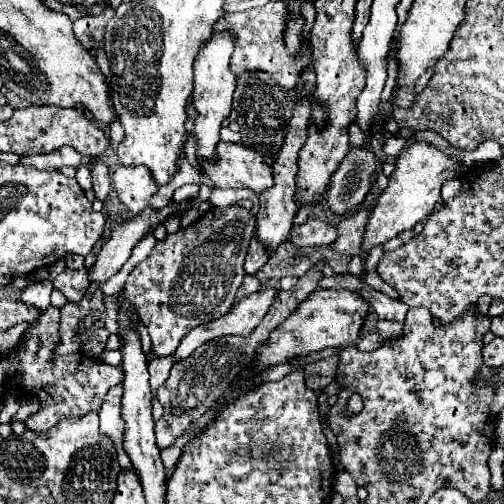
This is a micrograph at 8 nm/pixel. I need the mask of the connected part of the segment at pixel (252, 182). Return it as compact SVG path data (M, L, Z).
M219 142L219 164L207 164L207 176L217 188L249 188L255 194L271 188L273 170L265 160L243 144Z

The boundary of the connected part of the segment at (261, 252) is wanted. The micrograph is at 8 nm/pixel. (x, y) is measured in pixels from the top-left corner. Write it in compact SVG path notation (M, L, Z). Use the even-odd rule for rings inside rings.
M253 238L251 244L249 244L247 258L245 258L245 272L247 274L257 274L261 270L261 266L265 266L267 260L269 260L267 248L257 238Z

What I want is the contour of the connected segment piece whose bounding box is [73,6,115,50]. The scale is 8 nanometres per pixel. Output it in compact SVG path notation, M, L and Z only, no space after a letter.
M107 6L101 14L97 16L87 16L87 18L81 18L73 24L73 30L75 30L75 36L79 38L79 42L83 46L87 46L87 50L95 50L99 48L101 40L103 40L103 32L105 32L105 24L109 22L109 18L113 16L113 8Z

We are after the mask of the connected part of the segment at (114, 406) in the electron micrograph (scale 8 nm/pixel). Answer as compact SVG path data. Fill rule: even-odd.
M123 384L113 386L105 400L103 406L99 410L99 418L101 418L101 432L111 436L119 454L119 464L123 470L131 468L131 460L127 460L127 454L123 452L123 420L121 420L121 396L123 396Z

